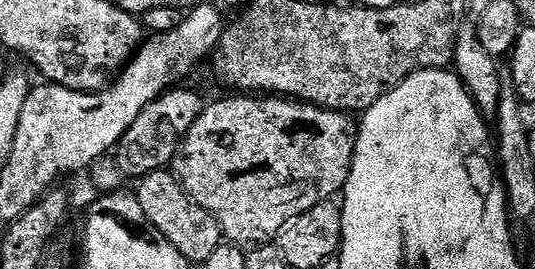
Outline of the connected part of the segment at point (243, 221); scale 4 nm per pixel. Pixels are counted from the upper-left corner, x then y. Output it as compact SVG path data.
M292 97L237 98L241 99L221 99L206 106L199 121L191 125L177 146L171 170L187 194L215 217L228 242L264 245L276 240L283 225L299 217L299 213L307 213L307 209L315 209L315 205L330 202L344 192L359 127L352 114L302 103Z

